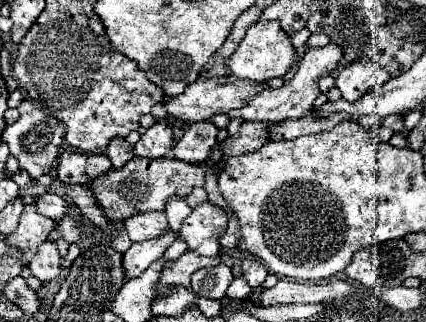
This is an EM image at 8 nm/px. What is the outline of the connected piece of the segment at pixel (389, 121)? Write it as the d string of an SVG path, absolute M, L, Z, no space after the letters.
M388 115L382 119L382 125L392 129L394 133L404 133L406 127L404 127L404 117L402 115Z

